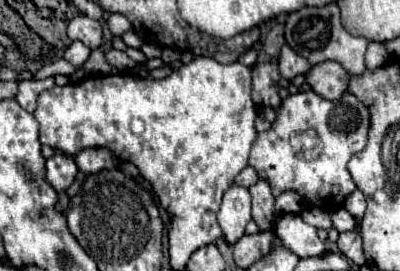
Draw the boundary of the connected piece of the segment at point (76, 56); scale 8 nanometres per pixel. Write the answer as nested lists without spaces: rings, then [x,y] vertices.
[[[73,41],[73,43],[69,45],[69,49],[65,51],[63,57],[65,57],[69,63],[73,63],[75,67],[79,67],[79,65],[83,65],[83,63],[89,59],[89,53],[91,53],[91,49],[85,47],[81,41]]]

